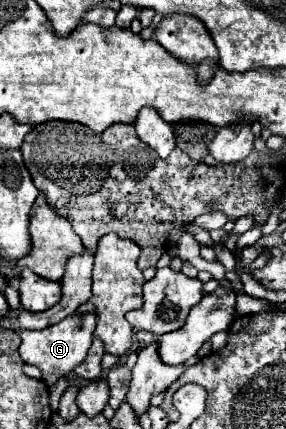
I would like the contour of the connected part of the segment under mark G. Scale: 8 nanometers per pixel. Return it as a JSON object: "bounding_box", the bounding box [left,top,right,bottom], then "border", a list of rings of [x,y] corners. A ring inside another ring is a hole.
{"bounding_box":[20,314,96,386],"border":[[[72,314],[44,330],[20,330],[20,338],[22,338],[20,356],[26,364],[38,366],[42,370],[42,382],[54,386],[62,376],[70,374],[78,364],[84,362],[88,348],[92,344],[94,324],[96,324],[94,314],[84,314],[84,316]]]}

